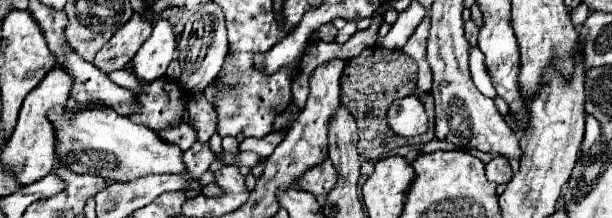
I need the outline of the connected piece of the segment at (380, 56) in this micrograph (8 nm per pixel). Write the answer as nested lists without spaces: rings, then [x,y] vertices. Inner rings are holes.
[[[367,48],[363,54],[349,58],[341,76],[341,102],[347,106],[357,120],[359,140],[375,140],[383,138],[383,134],[393,136],[393,132],[385,124],[385,110],[397,98],[409,96],[415,90],[417,82],[417,64],[413,58],[405,56],[401,50],[383,50],[383,48]]]

